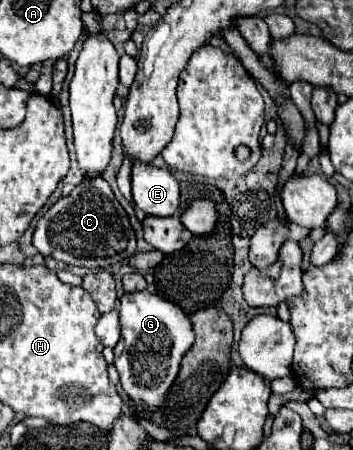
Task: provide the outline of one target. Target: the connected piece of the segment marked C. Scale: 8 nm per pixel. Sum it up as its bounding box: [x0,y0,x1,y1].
[33,176,135,270]

